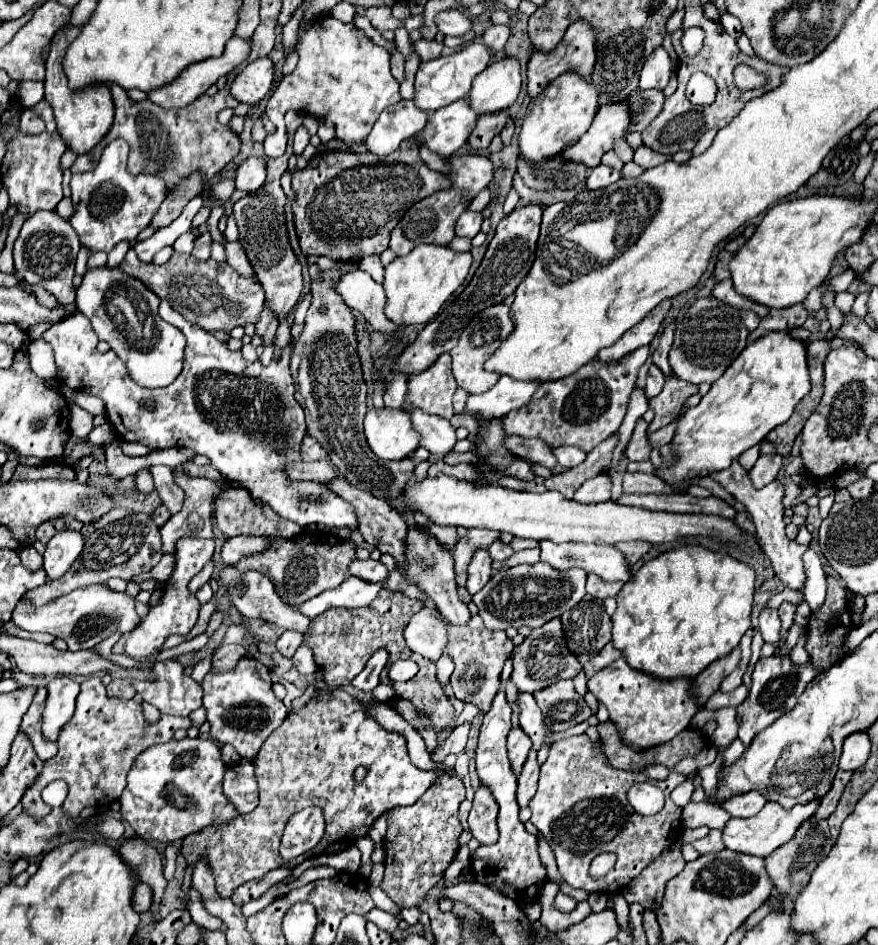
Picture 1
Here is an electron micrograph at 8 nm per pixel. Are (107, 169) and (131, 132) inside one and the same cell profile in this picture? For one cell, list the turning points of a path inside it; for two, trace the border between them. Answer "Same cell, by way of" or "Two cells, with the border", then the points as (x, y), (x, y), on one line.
Two cells, with the border (73, 173), (84, 173), (94, 170), (98, 166), (106, 146), (116, 139), (122, 139), (130, 145), (128, 172), (133, 175), (151, 175)

